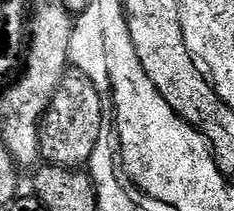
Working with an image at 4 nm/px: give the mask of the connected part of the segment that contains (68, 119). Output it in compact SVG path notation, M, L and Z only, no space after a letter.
M77 71L67 72L66 77L60 83L52 103L46 108L46 115L42 119L40 131L40 157L47 165L59 165L69 169L82 169L89 166L90 156L100 139L102 130L102 96L96 91L96 83Z

